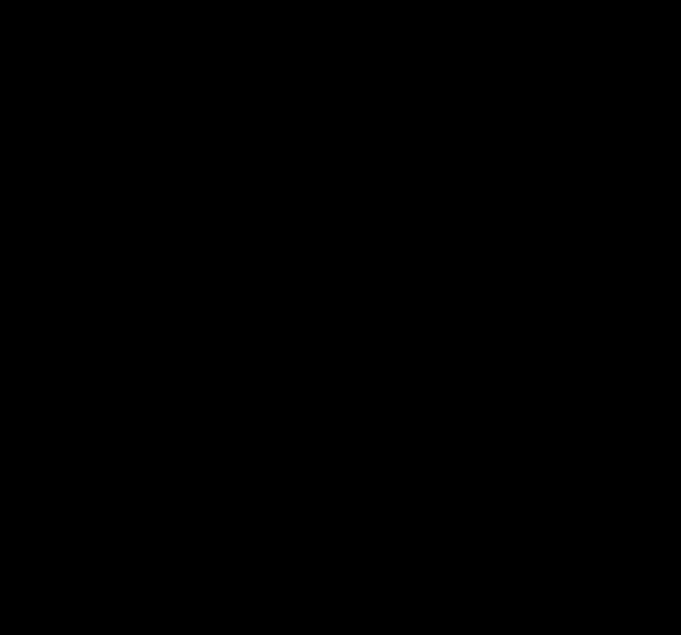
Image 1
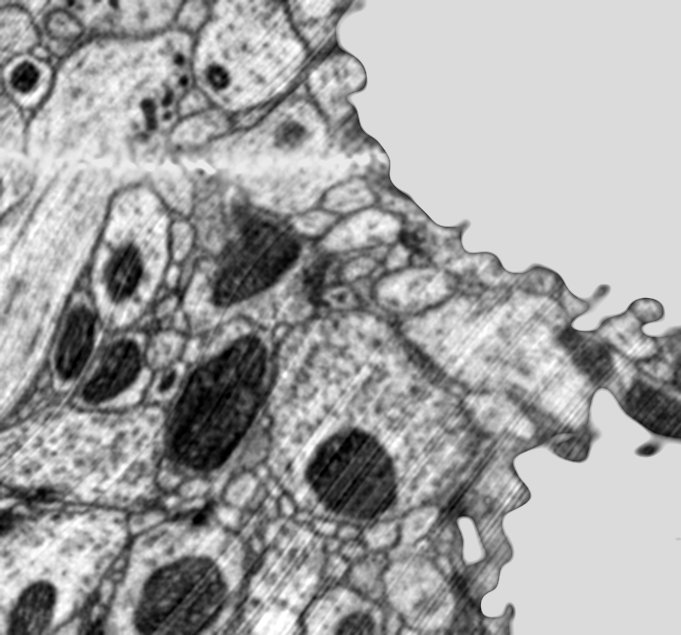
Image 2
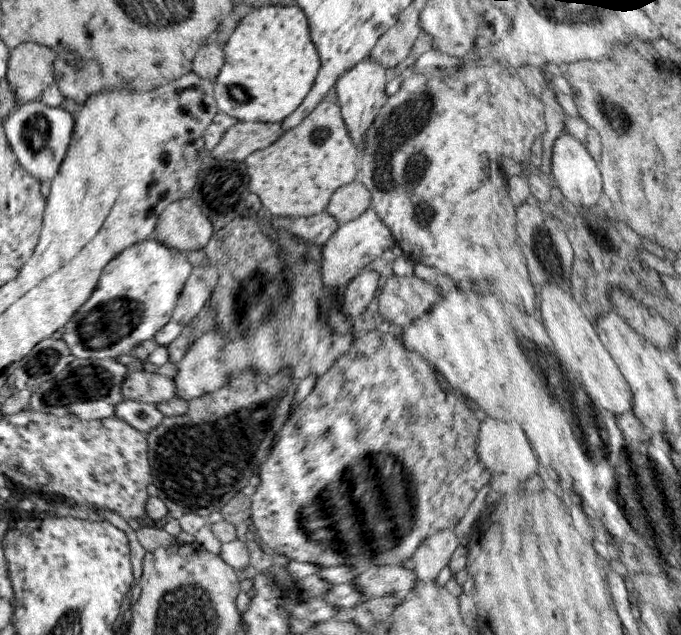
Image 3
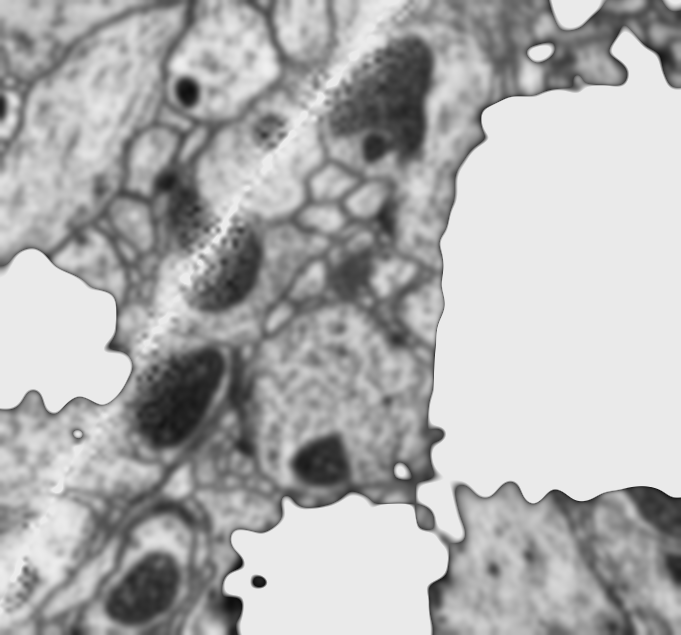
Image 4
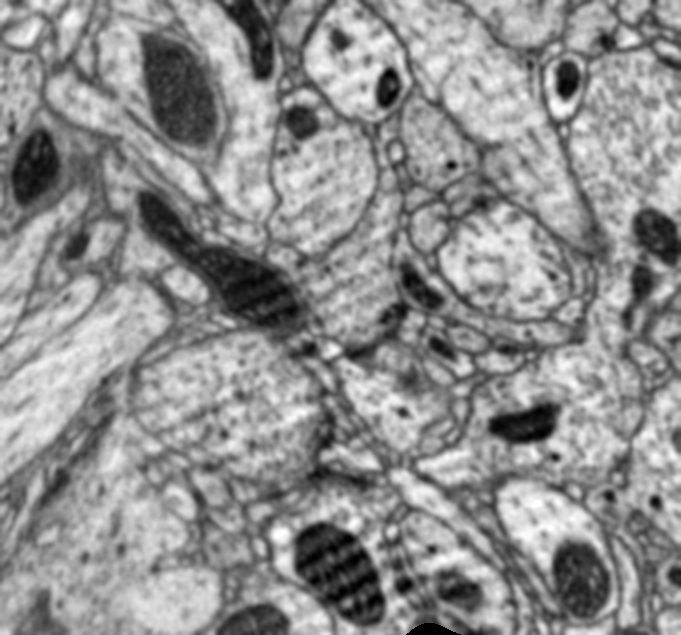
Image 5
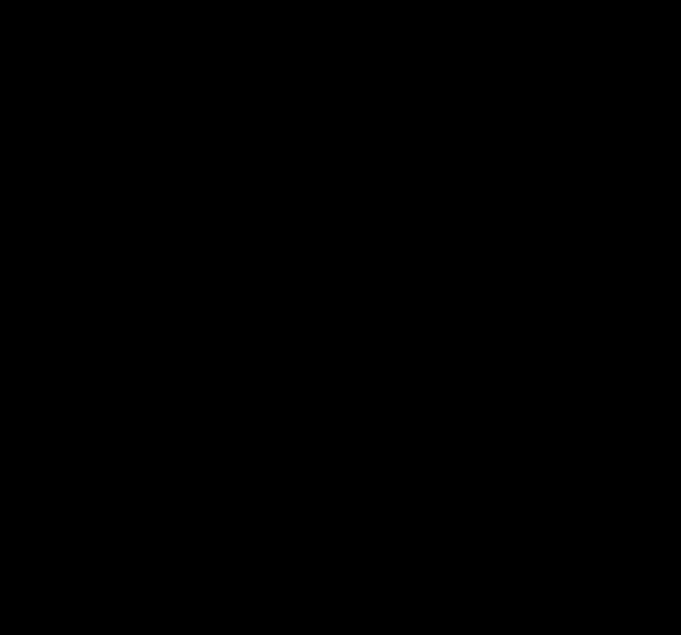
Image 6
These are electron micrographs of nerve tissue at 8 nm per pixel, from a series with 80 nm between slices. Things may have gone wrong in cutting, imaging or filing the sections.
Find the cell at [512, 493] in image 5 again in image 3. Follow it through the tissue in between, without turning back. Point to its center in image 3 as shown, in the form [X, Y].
[69, 576]

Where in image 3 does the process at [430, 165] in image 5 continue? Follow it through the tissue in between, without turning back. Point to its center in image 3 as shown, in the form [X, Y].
[246, 137]

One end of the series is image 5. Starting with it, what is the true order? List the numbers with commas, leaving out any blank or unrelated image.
5, 4, 2, 3

